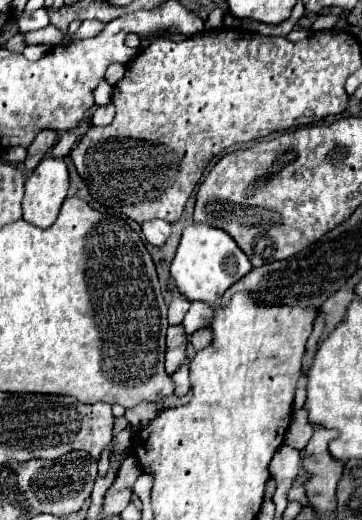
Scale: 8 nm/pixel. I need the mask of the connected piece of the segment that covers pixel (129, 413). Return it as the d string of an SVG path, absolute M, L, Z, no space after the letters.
M137 404L129 410L125 410L125 418L129 420L129 424L139 430L139 426L145 426L149 418L153 418L157 414L157 406L155 404Z

